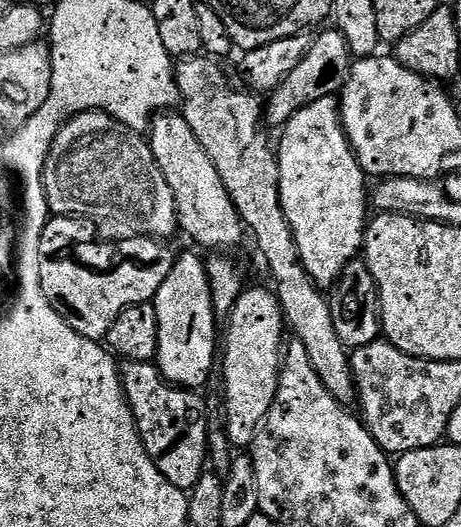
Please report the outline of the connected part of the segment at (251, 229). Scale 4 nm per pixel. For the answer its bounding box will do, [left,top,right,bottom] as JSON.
[174,57,357,404]

